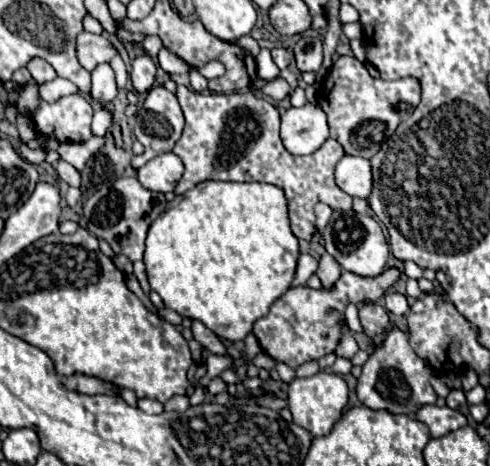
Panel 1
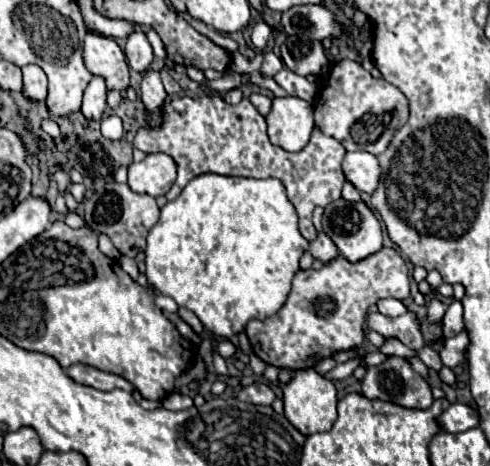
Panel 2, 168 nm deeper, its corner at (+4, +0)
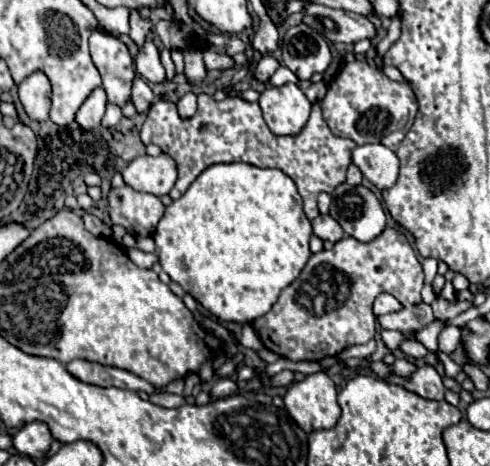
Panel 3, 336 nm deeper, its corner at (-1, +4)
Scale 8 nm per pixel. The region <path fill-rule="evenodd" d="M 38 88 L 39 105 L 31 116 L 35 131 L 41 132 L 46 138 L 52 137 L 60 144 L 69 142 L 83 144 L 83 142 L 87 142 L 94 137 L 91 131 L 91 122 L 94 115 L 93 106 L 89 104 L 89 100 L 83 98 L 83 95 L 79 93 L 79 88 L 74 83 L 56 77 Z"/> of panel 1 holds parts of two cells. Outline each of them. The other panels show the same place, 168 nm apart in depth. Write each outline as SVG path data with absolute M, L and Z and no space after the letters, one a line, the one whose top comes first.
M56 77L38 88L38 96L42 100L46 100L46 102L54 102L61 96L79 93L79 88L74 83L61 77Z
M80 93L61 96L54 102L40 99L31 122L35 131L60 144L83 144L94 137L91 131L93 110L89 100Z

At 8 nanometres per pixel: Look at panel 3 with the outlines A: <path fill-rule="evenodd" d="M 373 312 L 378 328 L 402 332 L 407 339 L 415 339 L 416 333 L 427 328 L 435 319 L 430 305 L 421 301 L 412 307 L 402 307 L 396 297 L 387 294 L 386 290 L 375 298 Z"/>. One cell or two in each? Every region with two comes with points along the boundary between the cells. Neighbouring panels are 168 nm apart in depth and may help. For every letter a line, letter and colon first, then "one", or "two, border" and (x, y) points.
A: two, border (402, 309), (384, 313), (377, 317)

